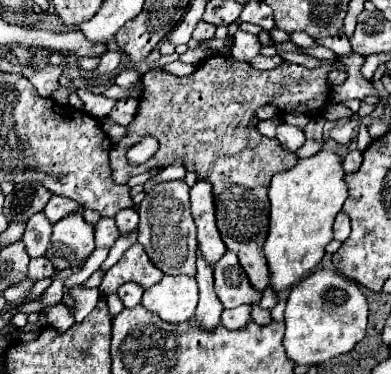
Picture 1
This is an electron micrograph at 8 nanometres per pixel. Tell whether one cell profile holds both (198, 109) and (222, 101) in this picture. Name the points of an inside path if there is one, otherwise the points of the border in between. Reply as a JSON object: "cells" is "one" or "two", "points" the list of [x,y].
{"cells":"one","points":[[208,100]]}

